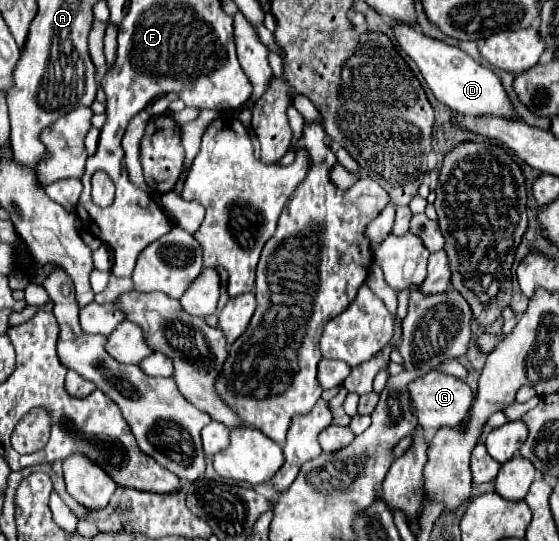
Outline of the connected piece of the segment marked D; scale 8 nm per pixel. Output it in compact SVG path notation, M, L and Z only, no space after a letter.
M396 24L394 34L396 34L398 44L406 50L406 54L420 68L432 94L442 104L446 104L448 108L452 108L458 114L474 116L474 118L480 118L480 116L498 116L498 118L506 118L506 120L518 118L516 108L510 102L510 98L508 98L500 78L494 74L494 70L478 64L474 58L470 58L460 48L448 46L446 42L440 42L440 40L434 40L434 38L418 32L412 26Z

